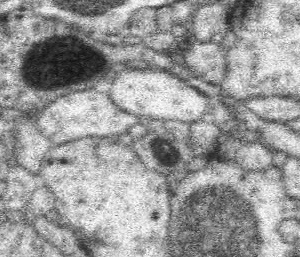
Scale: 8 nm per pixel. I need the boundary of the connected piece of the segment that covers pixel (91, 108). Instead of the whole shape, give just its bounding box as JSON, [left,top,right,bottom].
[37,89,139,143]

